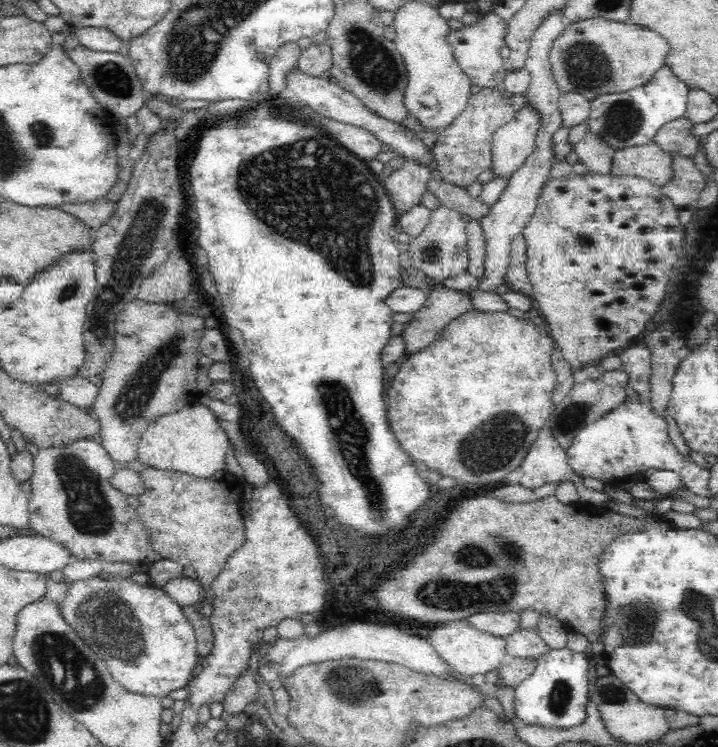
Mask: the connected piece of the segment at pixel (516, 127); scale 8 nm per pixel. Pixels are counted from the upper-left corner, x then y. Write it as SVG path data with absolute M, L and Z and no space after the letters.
M524 106L513 119L498 128L491 140L490 170L496 180L509 180L514 176L535 148L539 116Z

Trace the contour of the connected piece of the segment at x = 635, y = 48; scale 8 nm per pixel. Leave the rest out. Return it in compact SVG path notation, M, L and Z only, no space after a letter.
M594 17L577 23L568 23L564 34L556 40L550 50L550 60L561 92L576 91L592 100L606 93L628 92L629 89L636 88L636 85L647 83L653 74L664 66L668 51L667 40L652 28Z

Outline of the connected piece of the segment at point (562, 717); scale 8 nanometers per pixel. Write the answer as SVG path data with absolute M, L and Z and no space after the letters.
M566 644L552 647L541 654L534 672L515 688L514 708L518 720L524 724L540 724L570 728L584 724L591 702L590 660L585 652L576 652Z

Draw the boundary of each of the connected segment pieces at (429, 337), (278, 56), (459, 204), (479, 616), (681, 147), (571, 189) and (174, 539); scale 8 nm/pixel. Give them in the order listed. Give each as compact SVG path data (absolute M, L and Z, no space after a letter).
M440 287L428 294L427 304L416 314L402 334L408 344L405 357L432 345L452 320L472 311L470 299Z
M288 41L279 44L271 58L271 72L268 81L271 84L271 98L278 98L280 92L285 88L283 74L298 64L300 46L296 41Z
M433 176L428 182L428 189L436 192L440 201L442 201L442 205L458 211L460 214L467 213L475 219L483 219L484 216L489 214L489 208L482 204L478 198L474 200L471 196L468 196L465 188L442 182Z
M522 609L503 611L480 611L467 616L468 620L481 631L506 637L516 632L522 626Z
M684 116L667 122L656 133L654 142L658 143L660 147L664 148L669 154L671 152L682 152L682 154L686 154L686 156L694 156L697 139L691 138L691 136L687 134L691 123L692 122Z
M589 169L586 174L576 174L573 171L568 176L550 175L544 181L544 184L537 192L532 214L529 214L521 230L521 235L525 242L525 262L528 279L533 289L531 298L538 304L538 314L544 320L544 326L548 330L549 338L552 339L555 347L562 351L564 357L572 363L572 370L574 372L579 374L578 366L590 364L592 360L596 360L599 363L602 358L610 356L610 352L616 350L616 348L625 347L629 340L643 333L647 322L654 316L654 313L656 313L664 299L673 266L678 264L678 258L683 245L684 229L679 219L678 206L661 191L661 186L652 184L652 181L646 177L616 175L610 172L601 173Z
M146 463L140 466L137 473L142 479L143 491L137 496L133 516L142 527L147 543L163 559L194 567L196 580L208 589L226 560L246 544L246 516L242 515L244 482L224 469L201 477Z

